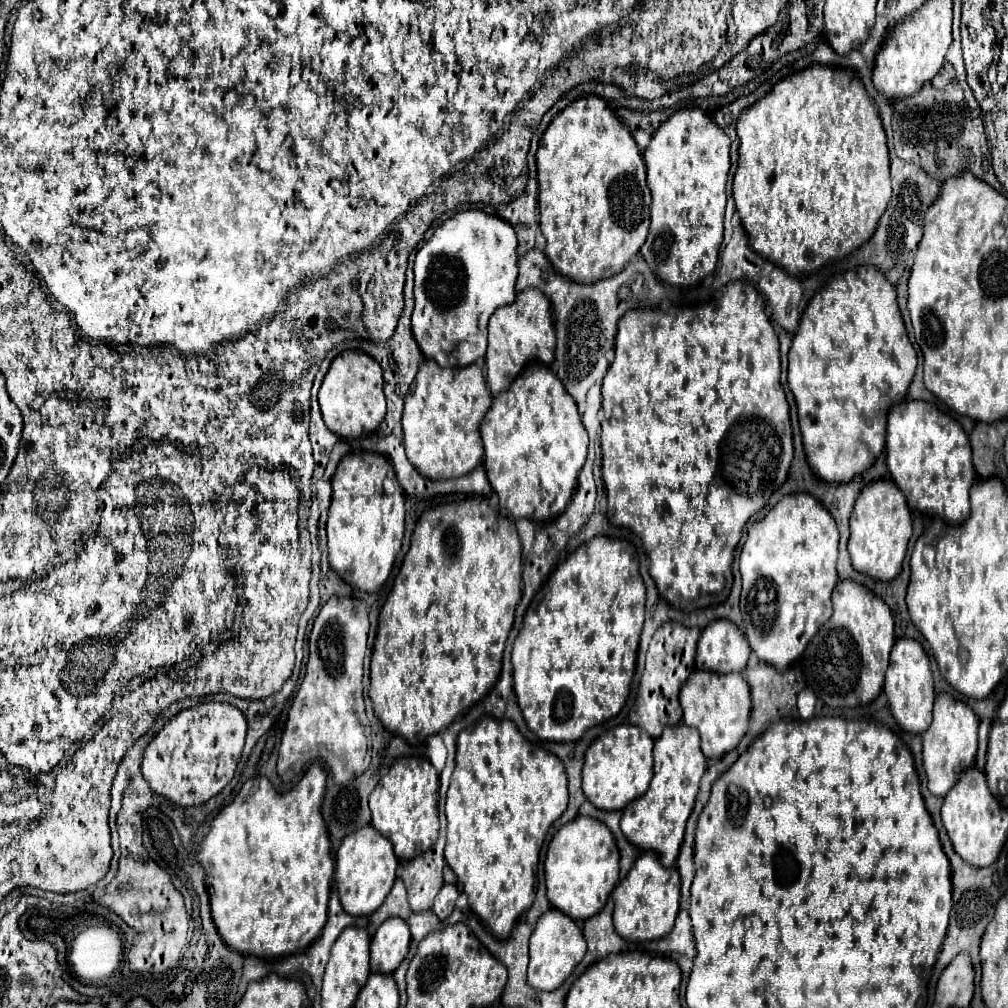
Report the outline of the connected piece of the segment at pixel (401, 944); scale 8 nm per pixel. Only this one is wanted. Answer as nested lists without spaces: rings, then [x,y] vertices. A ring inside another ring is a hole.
[[[390,918],[382,924],[370,946],[370,966],[372,972],[392,974],[408,954],[410,930],[402,918]]]

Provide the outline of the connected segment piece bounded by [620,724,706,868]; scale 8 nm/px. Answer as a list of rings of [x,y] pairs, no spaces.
[[[680,724],[676,728],[664,728],[662,736],[654,740],[654,778],[644,796],[632,800],[620,820],[620,828],[642,852],[654,852],[662,866],[672,868],[678,858],[680,844],[684,840],[686,820],[694,808],[698,784],[706,770],[706,758],[698,748],[698,732]]]

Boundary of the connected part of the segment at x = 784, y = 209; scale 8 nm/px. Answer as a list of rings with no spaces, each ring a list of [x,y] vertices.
[[[812,64],[806,70],[800,70],[784,80],[780,80],[772,92],[764,98],[760,98],[756,104],[746,108],[738,118],[738,136],[740,136],[740,148],[738,148],[738,170],[734,174],[734,202],[736,212],[742,220],[742,226],[746,230],[746,236],[750,240],[750,248],[758,252],[760,256],[766,256],[766,260],[774,260],[778,268],[786,268],[786,272],[800,276],[808,272],[816,272],[830,260],[842,260],[854,250],[858,250],[870,236],[874,234],[874,228],[878,226],[878,220],[882,212],[886,210],[886,204],[890,202],[890,158],[888,158],[888,146],[886,146],[886,134],[878,116],[878,110],[870,96],[864,90],[864,84],[860,76],[854,70],[846,68],[834,68],[834,66],[822,66]]]

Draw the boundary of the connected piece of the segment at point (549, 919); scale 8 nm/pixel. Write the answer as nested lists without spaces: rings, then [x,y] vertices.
[[[552,908],[540,916],[534,934],[530,938],[530,964],[528,964],[528,984],[536,990],[552,992],[562,986],[562,982],[572,974],[572,970],[582,962],[586,954],[586,940],[580,926],[570,920],[570,916]]]

